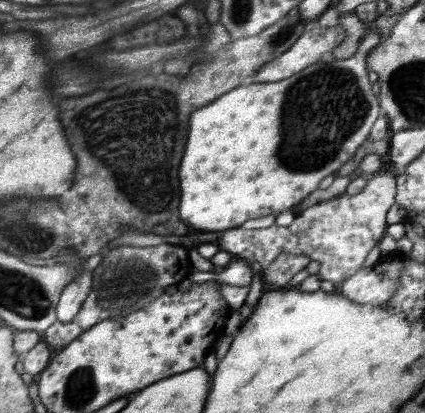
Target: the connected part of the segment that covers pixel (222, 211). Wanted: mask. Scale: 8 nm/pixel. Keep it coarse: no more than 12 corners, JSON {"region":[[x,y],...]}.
{"region":[[366,56],[239,85],[190,117],[180,217],[300,203],[369,137]]}

